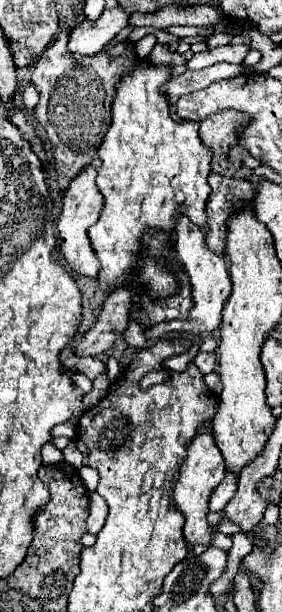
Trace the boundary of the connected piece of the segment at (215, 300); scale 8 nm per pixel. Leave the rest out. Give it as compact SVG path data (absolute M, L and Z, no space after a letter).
M178 215L174 231L176 231L176 245L174 245L176 259L184 265L184 269L188 273L188 279L190 279L190 285L192 285L194 307L190 311L190 319L158 323L158 325L150 327L148 331L144 331L144 335L148 339L148 345L154 345L156 339L166 337L168 333L174 333L174 331L200 335L200 333L210 333L210 331L218 329L220 323L222 323L222 307L224 307L224 303L226 303L226 299L230 297L230 291L232 291L232 283L230 283L226 259L224 259L222 253L216 253L216 251L212 251L206 245L206 239L204 239L202 229L198 229L198 225L194 225L188 217Z

